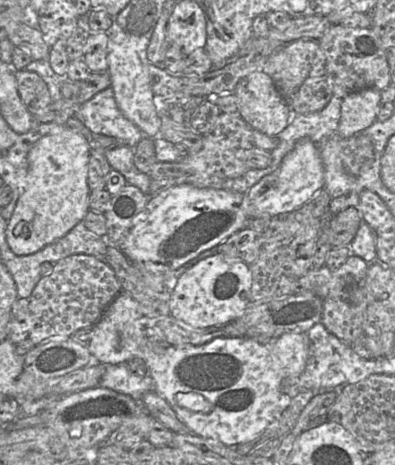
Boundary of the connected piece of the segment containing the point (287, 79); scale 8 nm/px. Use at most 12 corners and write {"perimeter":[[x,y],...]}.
{"perimeter":[[298,39],[269,56],[263,72],[290,105],[306,79],[325,77],[318,40]]}

